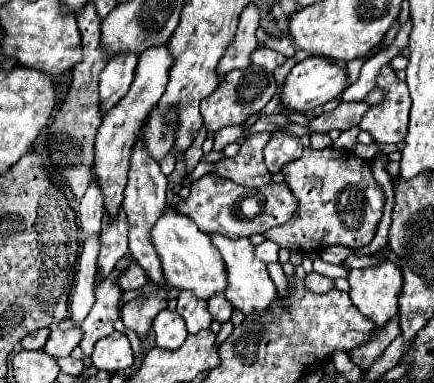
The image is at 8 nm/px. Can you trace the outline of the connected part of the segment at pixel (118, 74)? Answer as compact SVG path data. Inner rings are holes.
M121 53L111 57L111 61L101 71L99 81L99 99L101 99L101 113L105 115L113 109L119 99L123 99L133 83L133 73L137 67L137 57L133 53Z

